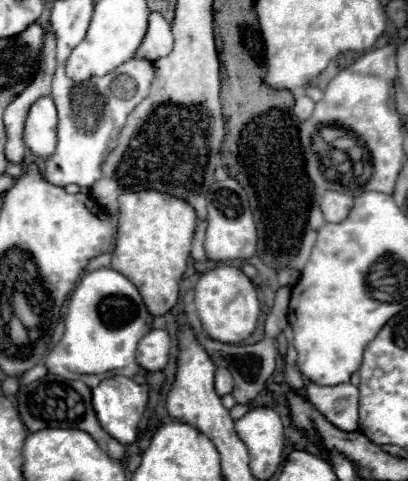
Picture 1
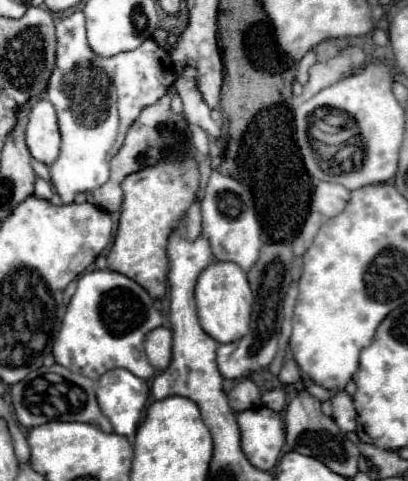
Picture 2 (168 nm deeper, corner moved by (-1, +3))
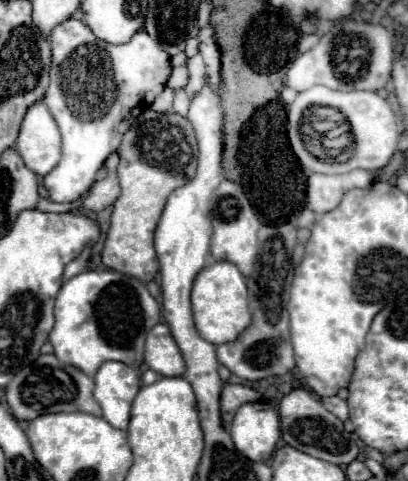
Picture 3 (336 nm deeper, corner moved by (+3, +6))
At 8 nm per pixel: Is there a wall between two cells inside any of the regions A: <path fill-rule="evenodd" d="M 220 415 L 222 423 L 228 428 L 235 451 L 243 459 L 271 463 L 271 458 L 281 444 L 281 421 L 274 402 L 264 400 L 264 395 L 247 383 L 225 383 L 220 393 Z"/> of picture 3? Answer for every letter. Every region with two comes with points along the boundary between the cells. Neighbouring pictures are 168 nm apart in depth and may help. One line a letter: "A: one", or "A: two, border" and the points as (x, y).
A: two, border (263, 400), (244, 403), (235, 412), (228, 427)

